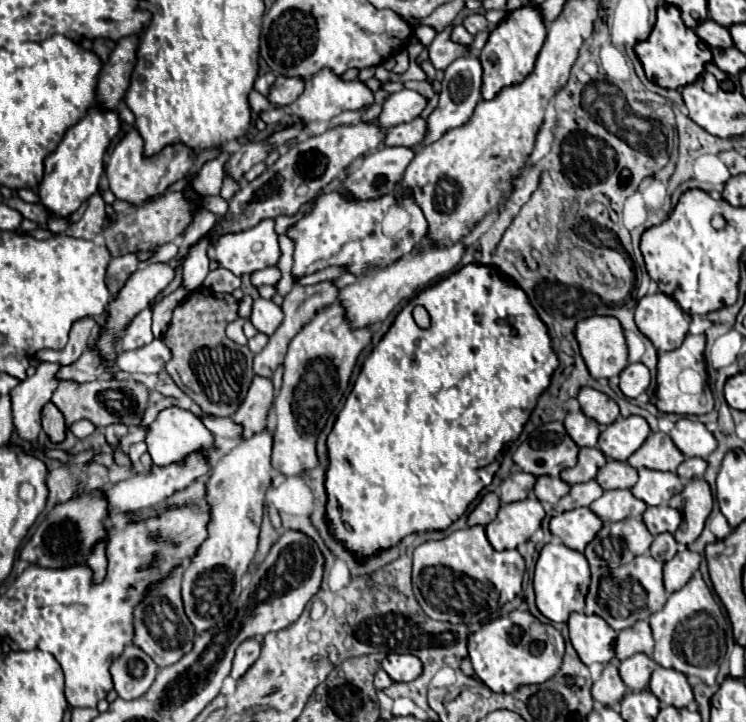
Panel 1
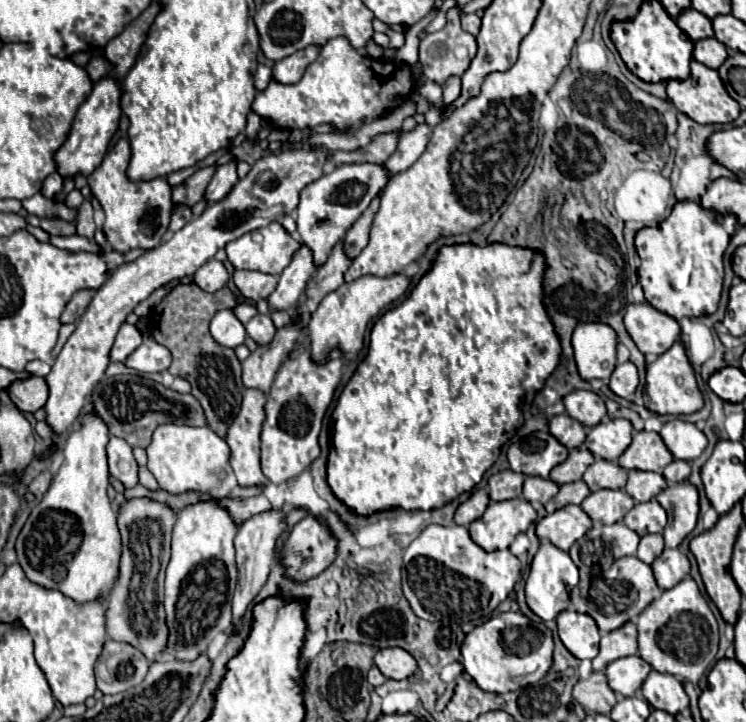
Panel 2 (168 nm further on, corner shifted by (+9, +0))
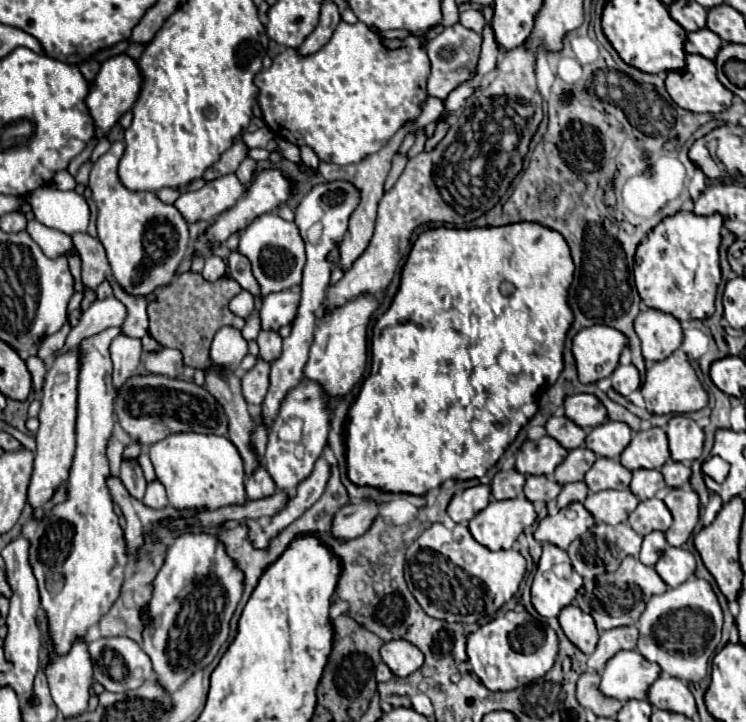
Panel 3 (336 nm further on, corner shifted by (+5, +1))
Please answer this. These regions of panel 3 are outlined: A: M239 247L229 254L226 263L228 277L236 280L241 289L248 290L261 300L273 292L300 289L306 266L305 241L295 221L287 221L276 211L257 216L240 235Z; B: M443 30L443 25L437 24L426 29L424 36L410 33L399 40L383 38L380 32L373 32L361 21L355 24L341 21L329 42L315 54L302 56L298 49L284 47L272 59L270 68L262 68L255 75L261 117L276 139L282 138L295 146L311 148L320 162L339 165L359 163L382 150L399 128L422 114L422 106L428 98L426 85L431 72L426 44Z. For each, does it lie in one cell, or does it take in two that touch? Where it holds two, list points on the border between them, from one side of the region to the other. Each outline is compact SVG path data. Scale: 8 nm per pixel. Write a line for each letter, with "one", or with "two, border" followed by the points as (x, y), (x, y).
A: two, border (236, 251), (238, 250), (248, 260), (259, 294)
B: one

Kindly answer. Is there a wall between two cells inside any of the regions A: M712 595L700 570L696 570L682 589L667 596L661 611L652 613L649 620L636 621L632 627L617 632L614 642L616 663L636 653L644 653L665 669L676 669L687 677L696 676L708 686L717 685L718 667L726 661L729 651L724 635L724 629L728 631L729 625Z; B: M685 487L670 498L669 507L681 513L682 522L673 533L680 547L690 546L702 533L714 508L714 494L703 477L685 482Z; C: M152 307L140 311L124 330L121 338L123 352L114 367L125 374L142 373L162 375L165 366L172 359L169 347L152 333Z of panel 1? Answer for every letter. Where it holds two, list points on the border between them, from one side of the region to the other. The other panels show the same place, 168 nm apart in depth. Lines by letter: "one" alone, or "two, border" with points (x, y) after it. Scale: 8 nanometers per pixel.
A: two, border (649, 620), (649, 628), (653, 639), (651, 656)
B: one
C: two, border (154, 337), (146, 344), (123, 351)

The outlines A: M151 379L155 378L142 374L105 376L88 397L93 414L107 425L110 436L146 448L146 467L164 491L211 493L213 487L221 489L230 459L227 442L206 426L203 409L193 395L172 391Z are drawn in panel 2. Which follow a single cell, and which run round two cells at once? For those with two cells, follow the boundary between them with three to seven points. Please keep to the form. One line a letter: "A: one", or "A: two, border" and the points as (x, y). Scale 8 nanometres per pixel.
A: two, border (205, 426), (163, 422), (152, 431), (147, 447)

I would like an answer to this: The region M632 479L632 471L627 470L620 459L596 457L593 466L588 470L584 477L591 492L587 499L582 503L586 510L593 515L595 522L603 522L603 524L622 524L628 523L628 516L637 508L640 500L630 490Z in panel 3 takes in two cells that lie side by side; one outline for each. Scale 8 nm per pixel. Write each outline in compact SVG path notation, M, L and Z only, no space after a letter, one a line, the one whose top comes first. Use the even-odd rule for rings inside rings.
M596 457L593 466L584 477L590 492L601 490L627 490L630 489L632 471L627 470L620 459Z
M606 489L591 492L582 503L586 510L593 515L595 522L603 524L628 523L628 516L637 508L640 500L627 490Z

